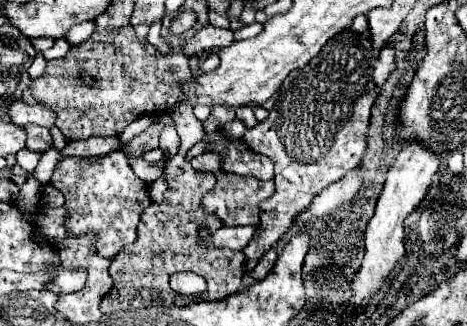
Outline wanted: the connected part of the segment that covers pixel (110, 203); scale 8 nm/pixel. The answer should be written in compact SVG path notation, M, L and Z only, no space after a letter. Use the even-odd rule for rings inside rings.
M117 149L105 157L63 157L51 177L51 185L65 195L69 207L67 231L73 235L95 231L97 253L103 257L113 259L125 245L137 241L137 225L151 199L145 181L133 173L125 151Z

